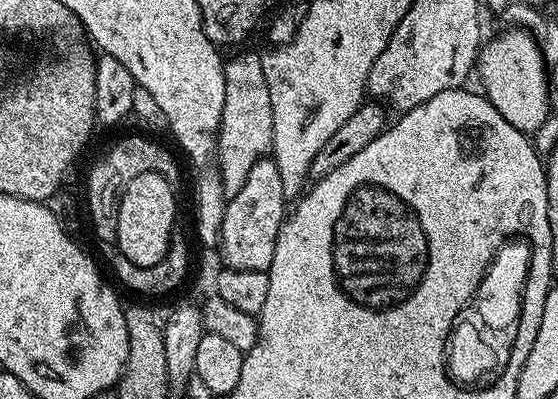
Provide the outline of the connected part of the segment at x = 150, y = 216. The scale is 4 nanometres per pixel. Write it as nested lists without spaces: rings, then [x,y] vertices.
[[[157,173],[137,175],[131,183],[126,183],[118,207],[118,231],[114,242],[115,248],[120,248],[118,251],[120,257],[130,259],[130,263],[138,267],[154,267],[154,263],[158,263],[158,259],[166,255],[176,229],[174,228],[176,225],[176,193],[172,190],[172,185],[173,182],[169,178]]]

